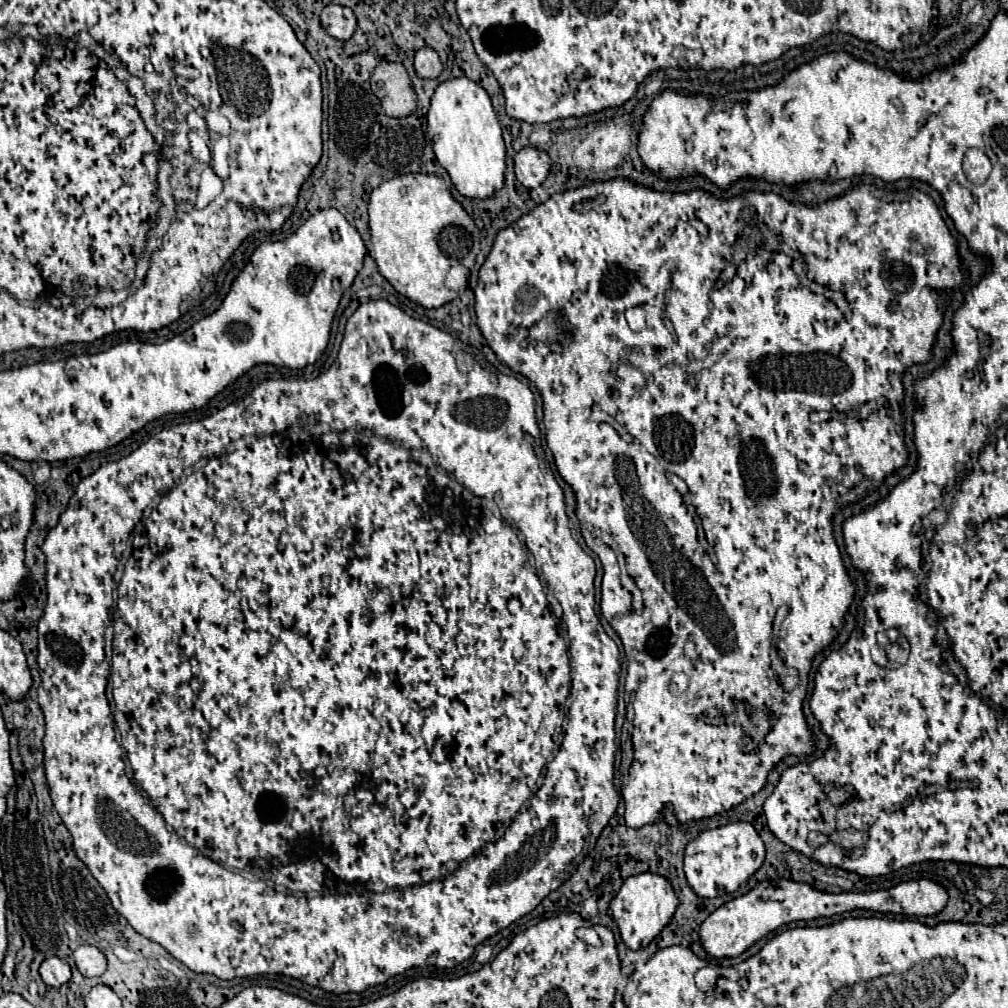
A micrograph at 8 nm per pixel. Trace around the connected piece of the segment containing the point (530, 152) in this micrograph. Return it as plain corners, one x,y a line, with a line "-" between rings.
534,146
522,148
514,156
514,170
516,178
524,188
538,188
548,172
550,172
550,156
544,150
538,150

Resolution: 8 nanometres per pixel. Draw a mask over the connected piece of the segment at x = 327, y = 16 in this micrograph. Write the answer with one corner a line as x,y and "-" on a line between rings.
328,4
322,10
322,26
324,30
338,40
348,40
352,38
354,30
356,30
356,16
350,8
338,6
338,4

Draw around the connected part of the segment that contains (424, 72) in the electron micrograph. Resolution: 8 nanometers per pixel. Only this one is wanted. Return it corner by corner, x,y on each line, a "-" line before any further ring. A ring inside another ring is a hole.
420,48
414,58
414,68
420,78
438,78
442,72
442,62
432,48

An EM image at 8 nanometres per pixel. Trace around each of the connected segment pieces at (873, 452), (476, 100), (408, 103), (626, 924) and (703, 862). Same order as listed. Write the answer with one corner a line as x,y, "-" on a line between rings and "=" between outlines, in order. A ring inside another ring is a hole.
614,178
614,180
608,180
608,182
594,182
594,184
584,186
584,188
578,188
578,190
568,190
568,192
564,192
564,194
554,194
554,196
550,196
548,202
536,206
532,212
528,212
526,216
518,218
518,220
516,220
514,224
510,224
506,230
500,230
500,232
498,232
498,236
496,236
496,240
494,240
494,246
492,246
490,254
486,256
486,260
484,260
484,264
482,264
480,272
478,272
478,286
476,286
476,290
474,290
474,294
476,294
474,310
476,310
476,318
478,318
478,328
480,328
480,332
484,334
484,338
488,340
490,348
496,352
498,360
504,362
504,364
506,364
508,368
512,368
514,372
526,376
526,378
536,386
536,390
540,392
540,396
542,396
542,400
544,400
544,428
546,428
546,442
548,442
548,448
550,448
552,454
554,454
554,460
556,460
556,466
558,466
560,476
562,476
562,478
574,488
574,492
576,492
576,516
578,516
580,524
590,524
592,528
600,530
600,532
604,532
604,534
610,534
610,536
614,538
614,542
620,546
620,552
624,554
624,560
626,560
626,572
630,574
630,578
634,580
634,584
638,586
638,590
640,590
642,596
644,596
644,610
642,610
640,616
638,616
636,612
632,612
632,592
626,590
626,588
622,586
622,582
620,582
620,566
618,566
618,558
616,558
614,550
612,550
608,544
604,544
604,542
587,528
582,528
581,532
587,546
596,553
603,566
604,573
602,577
600,612
602,612
602,616
610,622
610,626
614,628
614,632
620,636
620,640
622,640
622,644
624,644
626,660
628,660
627,677
624,686
626,700
628,700
628,708
632,710
632,718
630,718
630,724
624,724
624,728
622,728
622,742
620,742
620,748
622,748
622,762
624,762
622,766
624,766
624,768
628,766
628,770
622,772
622,796
624,796
624,800
626,800
626,816
624,816
624,820
626,820
626,826
628,826
628,828
642,828
642,826
646,826
646,824
652,824
652,822
656,822
656,820
662,820
662,810
666,808
666,804
672,804
674,814
676,814
676,818
678,818
680,822
698,820
698,818
710,818
710,816
714,816
714,814
726,812
726,810
730,810
732,806
736,806
736,804
744,802
746,798
750,798
752,794
760,792
760,790
766,786
768,772
776,766
778,760
782,760
782,758
788,756
788,754
800,756
800,754
810,754
810,752
814,750
814,738
812,738
812,732
810,732
810,728
808,728
808,724
806,724
806,718
804,718
804,714
802,714
802,702
804,702
804,698
806,698
808,670
810,670
810,664
812,664
814,654
820,652
820,650
824,650
824,648
836,638
838,630
842,628
844,614
848,612
848,606
850,606
850,602
852,602
852,598
854,598
854,592
856,592
856,586
854,586
854,582
850,580
850,576
846,574
844,562
842,562
842,558
840,558
840,550
838,550
838,546
836,546
836,542
834,542
834,536
832,536
832,516
836,514
838,506
844,506
844,504
846,504
846,494
848,494
850,490
854,490
854,488
858,486
860,480
864,480
864,478
868,476
868,482
870,482
872,486
880,486
882,480
886,478
886,474
892,474
896,468
900,468
900,466
906,464
906,460
908,460
908,450
906,450
906,444
904,444
904,436
902,436
902,432
898,434
898,428
894,426
894,422
892,422
892,418
890,418
890,414
888,414
886,402
890,402
890,400
902,400
902,372
904,372
908,366
912,366
912,364
928,362
930,356
932,356
930,348
932,348
934,338
936,338
936,332
938,332
938,328
940,328
940,324
942,324
942,316
940,316
940,310
938,310
938,294
936,294
934,290
958,288
958,286
962,286
964,282
966,282
966,274
962,272
962,266
960,266
960,260
958,260
958,246
956,246
956,240
952,238
950,230
946,228
942,216
938,214
938,206
934,204
934,200
932,200
928,194
920,192
920,190
908,190
908,192
902,192
902,198
894,200
892,204
884,204
884,202
880,202
880,200
872,194
870,188
865,185
858,185
857,187
848,190
848,194
842,196
842,198
838,198
838,200
832,200
832,202
822,204
822,206
818,206
818,208
806,208
806,206
794,206
794,204
788,204
784,198
780,198
780,196
774,192
752,192
749,193
747,197
738,196
734,198
734,200
716,200
716,198
712,198
708,192
700,192
700,190
696,190
696,192
692,192
692,194
664,194
664,192
656,192
656,190
650,190
650,188
644,188
644,186
632,184
632,182
622,180
622,178
-
750,204
756,208
754,220
756,220
758,224
766,226
768,230
774,230
776,236
778,236
778,240
782,240
782,242
794,246
794,250
798,250
798,252
804,256
804,270
806,270
806,276
808,276
810,280
820,282
822,286
828,286
828,290
842,290
842,292
844,292
848,304
852,306
852,328
850,328
850,330
852,330
852,344
850,344
850,330
846,330
846,328
848,328
848,326
846,326
846,320
844,320
842,312
836,308
836,304
830,302
826,296
814,294
814,292
808,290
808,287
802,286
802,284
798,282
796,274
794,274
792,268
790,268
790,264
792,264
790,258
784,256
782,252
762,252
762,250
756,250
756,252
748,254
748,258
738,266
738,272
736,272
736,276
734,276
730,282
726,282
726,284
720,284
720,282
718,282
718,278
720,278
720,274
722,274
726,262
728,262
728,258
730,258
730,246
732,246
732,242
734,242
734,236
738,236
740,230
742,230
742,226
734,226
734,222
736,222
736,220
742,222
742,210
748,208
-
696,220
700,220
700,222
708,228
708,234
706,234
706,236
700,234
700,232
696,230
696,226
694,226
-
912,232
916,232
916,234
920,236
916,242
910,242
910,238
908,238
-
628,306
642,306
644,312
646,312
646,328
644,328
642,332
638,332
638,334
634,334
634,332
628,328
628,324
626,324
624,311
-
550,314
554,314
554,316
562,316
564,322
566,322
568,326
566,326
566,330
562,330
562,338
560,338
560,340
538,342
536,338
530,336
528,328
530,328
532,324
544,320
544,318
550,316
-
616,358
620,358
620,364
612,364
612,360
616,360
-
868,402
876,402
878,410
876,410
874,414
870,414
868,418
864,418
864,420
856,418
858,412
860,412
-
666,472
672,472
672,474
680,476
680,478
688,484
688,490
690,490
690,494
692,494
692,504
694,504
694,508
696,508
696,514
702,518
702,526
704,526
704,532
706,532
706,540
708,540
710,546
714,546
716,554
706,552
704,546
698,542
698,532
696,532
694,518
692,518
692,514
688,514
688,510
684,508
682,496
680,496
680,492
672,486
672,482
668,480
-
780,604
788,604
790,610
788,610
786,620
784,620
782,626
780,626
780,634
778,634
778,642
776,642
776,652
778,652
778,656
786,662
786,666
792,666
792,668
796,668
796,670
800,672
800,684
798,684
798,686
794,688
794,692
790,692
790,694
786,694
786,692
784,692
784,690
772,680
772,670
770,670
770,646
774,646
772,620
774,620
774,614
776,614
776,610
780,608
-
740,698
744,698
744,700
748,700
750,704
756,704
756,706
764,704
764,706
772,708
772,712
774,712
774,716
776,716
776,722
774,722
772,730
768,732
766,742
758,744
758,746
756,746
754,750
750,750
750,752
746,752
746,746
752,742
752,738
746,736
746,732
742,732
738,724
726,724
726,722
722,722
722,718
724,718
726,714
730,714
730,710
734,708
734,704
736,704
=
454,78
442,82
430,102
428,134
440,166
446,168
452,184
464,198
484,200
504,186
506,148
502,130
496,120
490,96
470,78
=
380,62
372,74
372,92
380,98
386,116
404,118
416,112
416,92
402,64
=
636,874
624,880
622,888
616,892
616,896
610,902
610,912
614,922
618,924
622,942
630,950
640,950
652,942
660,934
660,930
672,920
678,906
678,898
670,886
670,882
664,876
658,874
=
730,822
720,828
704,830
688,842
684,850
684,874
690,888
702,898
732,894
762,866
764,842
750,822

